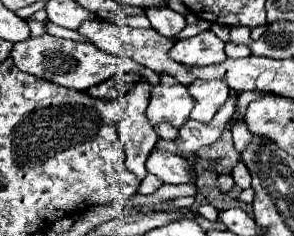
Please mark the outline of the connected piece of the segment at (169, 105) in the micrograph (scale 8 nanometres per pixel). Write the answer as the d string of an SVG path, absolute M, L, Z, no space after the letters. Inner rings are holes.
M160 73L158 77L160 83L152 87L146 115L154 129L158 129L162 121L170 123L174 129L180 129L190 119L194 99L188 95L188 87L178 83L172 75Z

